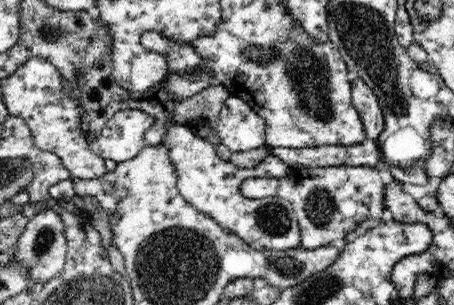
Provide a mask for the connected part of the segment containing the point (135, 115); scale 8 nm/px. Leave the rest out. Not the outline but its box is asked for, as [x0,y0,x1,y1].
[88,109,154,163]

